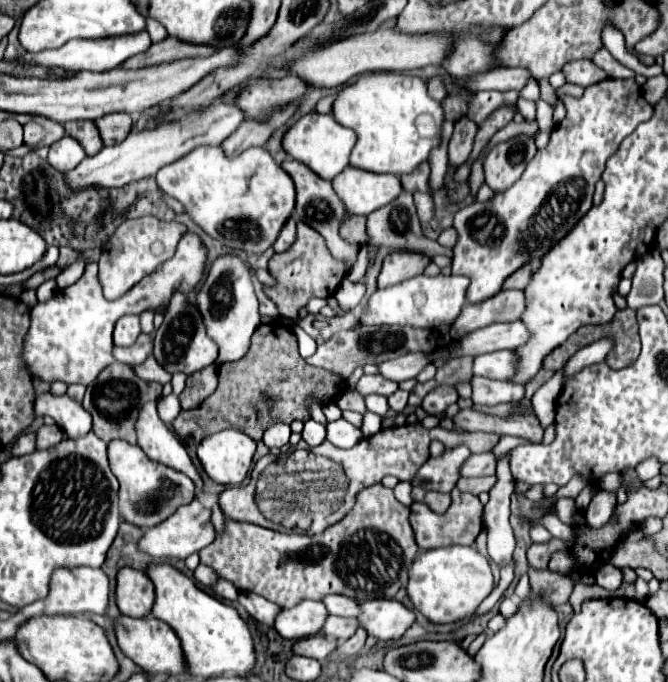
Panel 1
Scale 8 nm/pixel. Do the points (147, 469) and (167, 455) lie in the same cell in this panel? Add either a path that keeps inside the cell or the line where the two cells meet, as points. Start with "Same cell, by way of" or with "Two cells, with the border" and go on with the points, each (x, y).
Two cells, with the border (137, 445), (152, 461), (167, 465), (184, 475), (190, 476), (190, 479), (195, 483), (197, 493)

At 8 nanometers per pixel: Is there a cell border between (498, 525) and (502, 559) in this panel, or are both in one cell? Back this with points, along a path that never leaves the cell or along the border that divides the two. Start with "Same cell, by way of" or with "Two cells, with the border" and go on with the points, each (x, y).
Same cell, by way of (498, 542)

